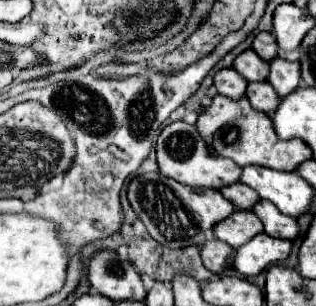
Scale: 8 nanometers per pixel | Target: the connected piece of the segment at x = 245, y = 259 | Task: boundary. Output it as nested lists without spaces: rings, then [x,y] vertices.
[[[265,232],[259,236],[253,236],[243,248],[235,250],[233,268],[237,268],[243,276],[255,276],[261,270],[273,266],[279,260],[285,260],[291,252],[289,240],[271,238]]]

